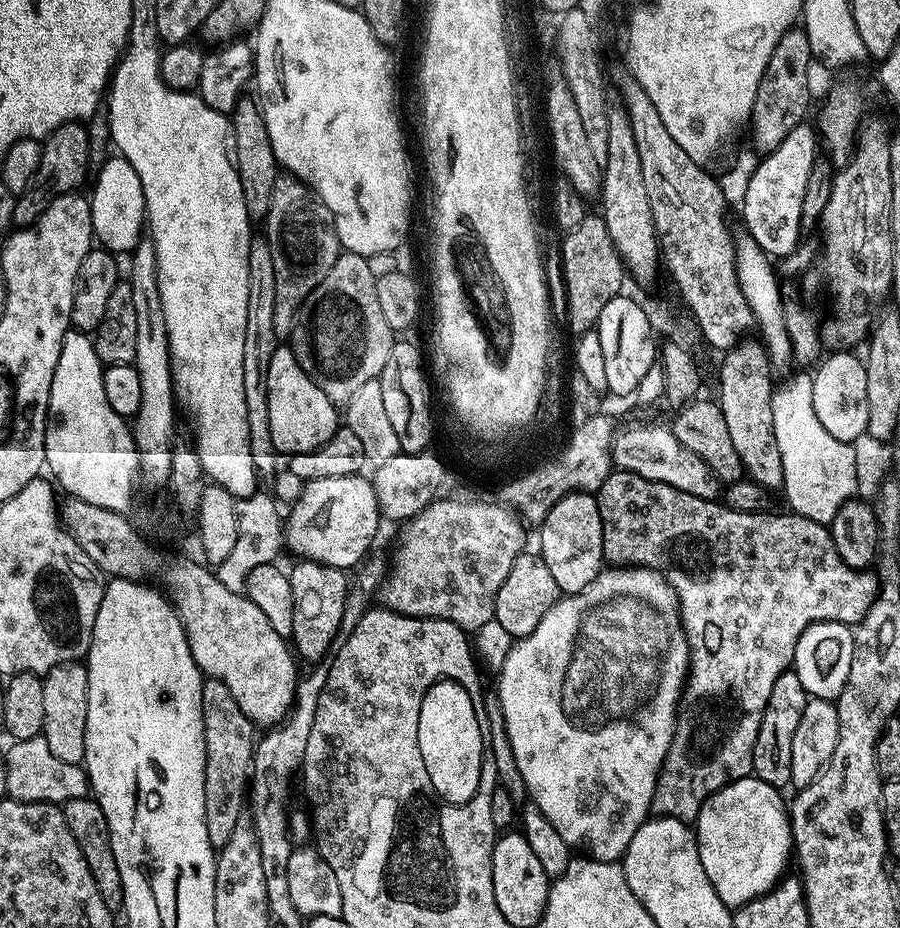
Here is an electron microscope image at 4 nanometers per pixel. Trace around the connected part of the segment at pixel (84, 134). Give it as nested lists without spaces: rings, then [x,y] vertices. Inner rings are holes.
[[[73,122],[58,126],[46,137],[42,144],[42,162],[38,166],[34,186],[19,193],[14,206],[13,225],[16,228],[28,228],[50,206],[54,194],[74,192],[81,187],[80,183],[88,176],[88,164],[92,160],[88,129],[83,123]]]

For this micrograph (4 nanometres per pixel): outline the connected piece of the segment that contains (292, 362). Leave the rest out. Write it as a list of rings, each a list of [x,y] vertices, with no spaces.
[[[277,346],[274,350],[266,390],[270,402],[270,438],[274,438],[277,453],[313,452],[335,434],[338,427],[337,405],[308,377],[306,370],[302,370],[291,347]]]

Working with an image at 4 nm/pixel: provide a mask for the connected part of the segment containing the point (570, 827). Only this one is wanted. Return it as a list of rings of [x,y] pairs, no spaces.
[[[605,567],[596,575],[594,582],[590,582],[590,586],[561,595],[556,604],[546,610],[546,618],[538,622],[538,630],[528,636],[519,637],[513,643],[496,677],[498,678],[494,694],[500,700],[502,718],[506,722],[506,734],[510,738],[518,770],[528,787],[528,800],[535,804],[538,810],[542,810],[546,818],[550,818],[550,826],[554,826],[554,830],[558,830],[558,834],[562,834],[562,838],[566,838],[566,842],[573,849],[583,850],[593,860],[619,861],[630,846],[630,838],[634,838],[634,834],[644,825],[645,820],[649,819],[652,812],[656,773],[660,771],[670,748],[684,681],[688,679],[688,643],[684,627],[680,624],[676,592],[668,584],[668,579],[662,572],[655,572],[653,568]]]

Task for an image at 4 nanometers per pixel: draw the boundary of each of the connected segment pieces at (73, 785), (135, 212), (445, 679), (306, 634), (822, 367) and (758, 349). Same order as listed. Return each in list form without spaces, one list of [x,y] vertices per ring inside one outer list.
[[[43,735],[29,740],[17,740],[6,753],[6,786],[8,796],[28,806],[54,804],[63,806],[67,800],[89,795],[88,773],[79,764],[61,762],[54,758],[50,746],[46,746]]]
[[[119,154],[109,155],[99,168],[96,185],[93,186],[92,192],[90,191],[92,235],[98,241],[99,247],[113,254],[130,254],[146,232],[142,178],[138,178],[138,170],[130,166],[128,159]]]
[[[440,674],[430,686],[426,686],[424,690],[424,696],[422,696],[422,720],[420,720],[420,744],[422,744],[422,752],[424,752],[424,760],[426,760],[426,766],[434,778],[434,784],[436,788],[450,800],[456,800],[456,802],[476,802],[476,798],[480,796],[480,786],[484,782],[484,774],[482,774],[482,768],[486,768],[486,754],[490,751],[490,726],[486,722],[486,710],[484,704],[478,704],[478,698],[484,698],[486,694],[476,694],[478,690],[470,690],[466,686],[466,680],[464,678],[458,678],[454,674]]]
[[[300,560],[296,562],[292,570],[287,573],[290,589],[293,591],[294,600],[294,620],[293,630],[290,635],[290,644],[294,649],[295,655],[299,657],[301,661],[304,660],[316,660],[312,662],[318,662],[328,650],[333,647],[332,642],[341,635],[340,623],[342,622],[342,610],[344,609],[344,603],[348,597],[350,591],[350,585],[346,577],[345,569],[331,568],[325,564],[319,564],[313,560]]]
[[[829,351],[827,353],[829,356],[825,355],[815,365],[812,372],[814,414],[818,416],[818,422],[822,422],[826,434],[831,434],[833,438],[838,438],[838,442],[846,442],[847,444],[856,442],[860,435],[863,437],[868,431],[866,370],[863,359],[859,355],[855,356],[852,352],[855,351]]]
[[[745,338],[727,349],[723,356],[724,361],[720,364],[718,403],[723,417],[726,418],[727,431],[734,442],[743,471],[747,479],[760,484],[765,490],[783,489],[782,450],[778,450],[778,438],[774,438],[774,373],[768,363],[763,343],[756,338]]]

